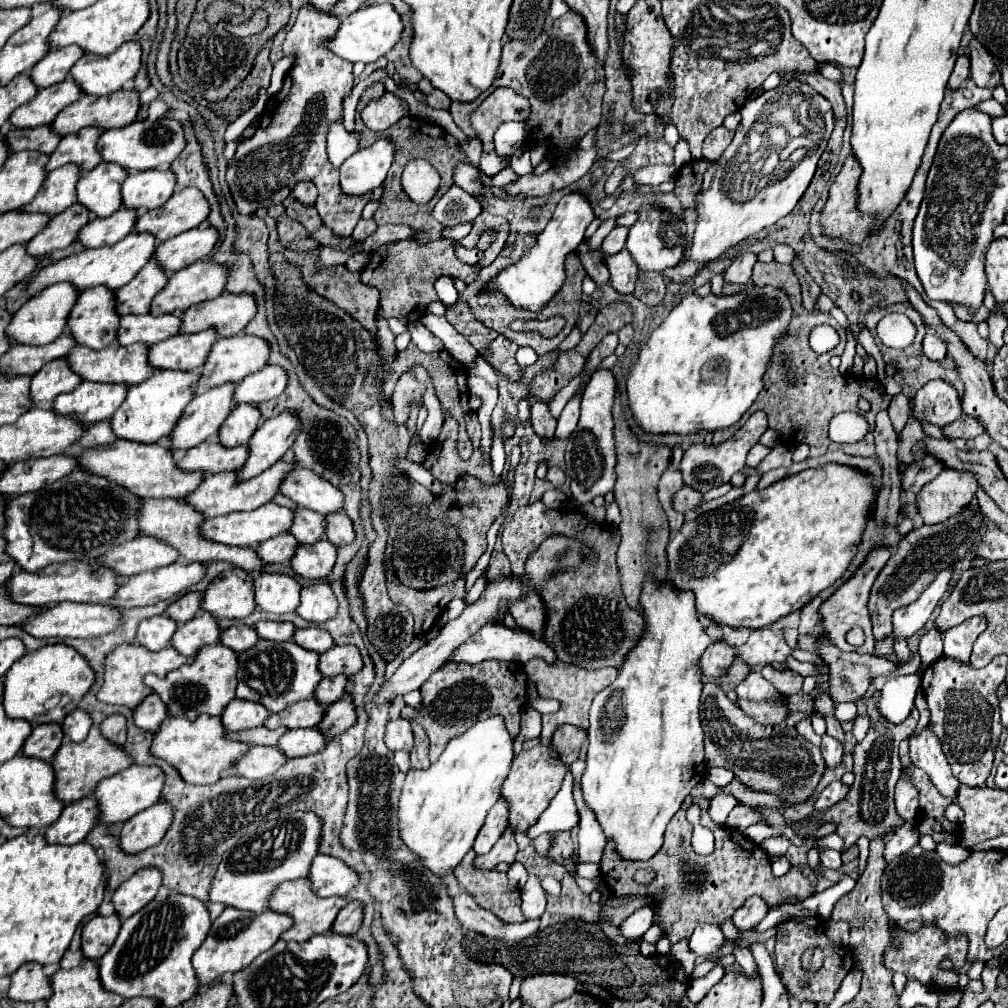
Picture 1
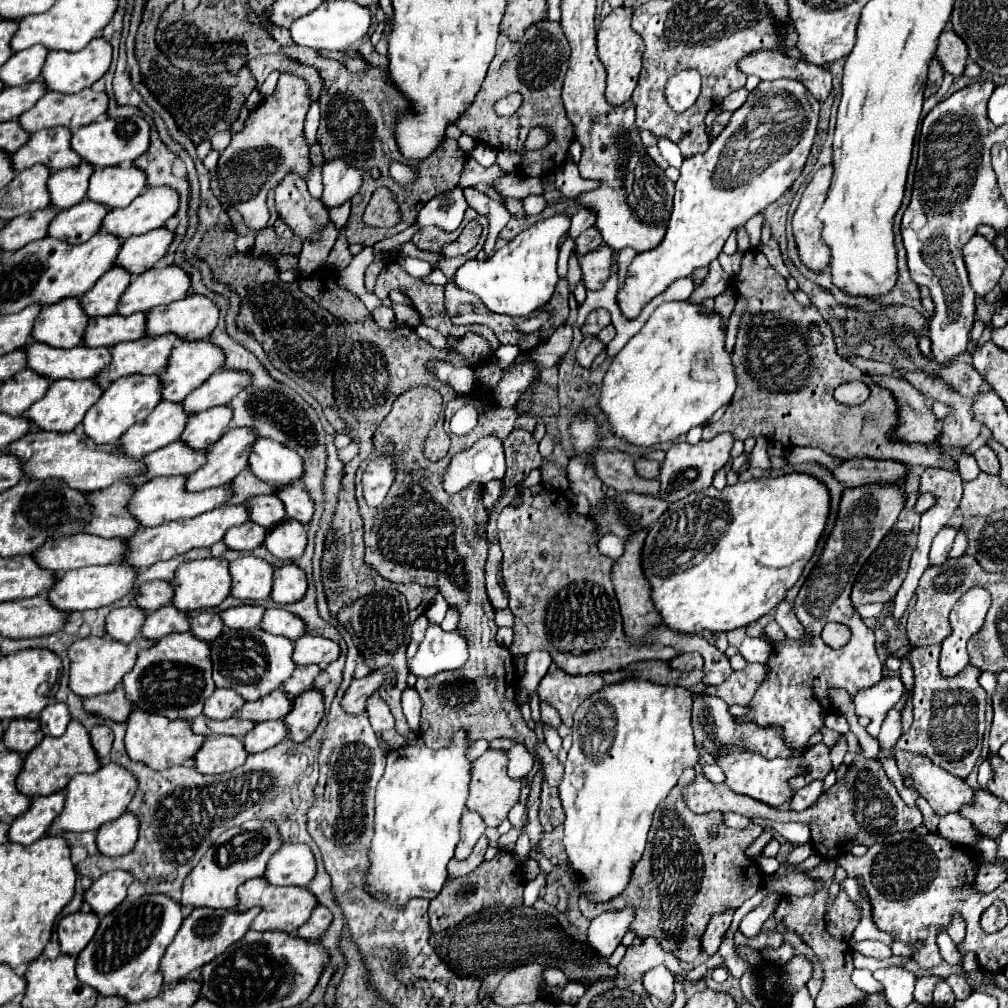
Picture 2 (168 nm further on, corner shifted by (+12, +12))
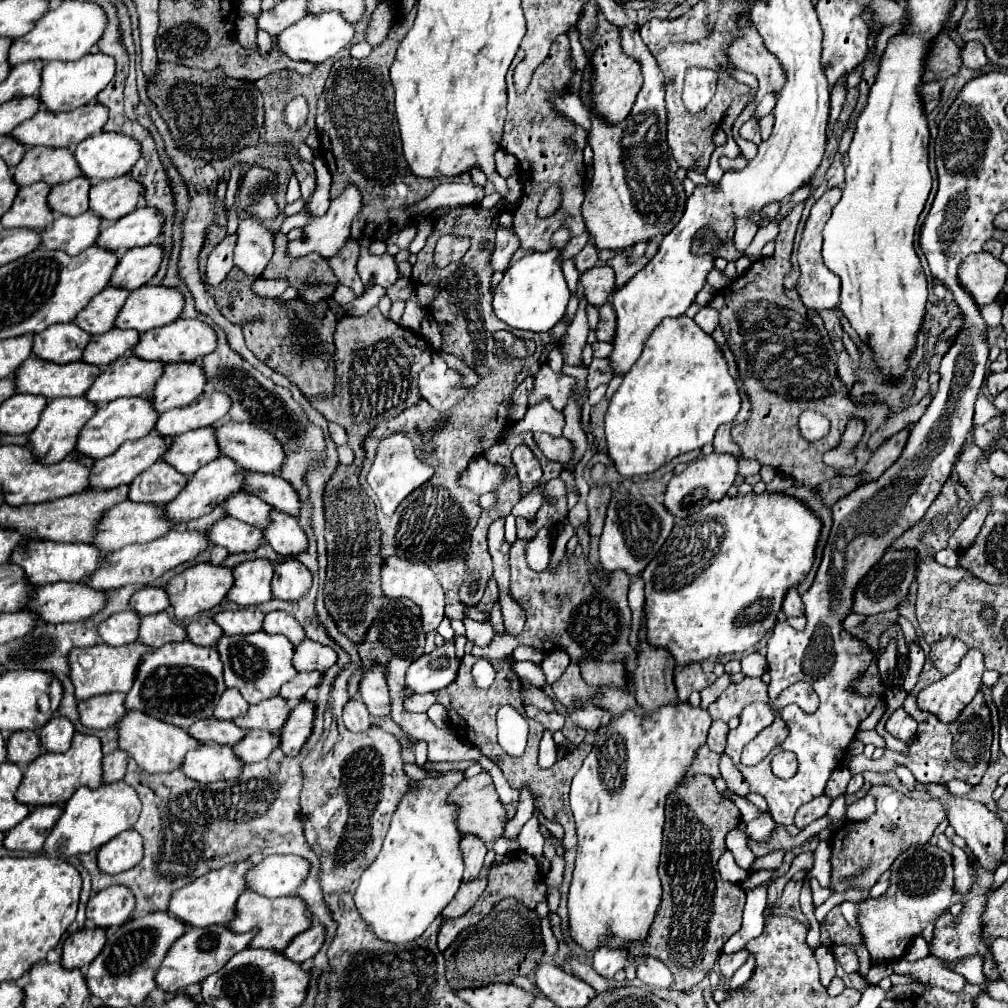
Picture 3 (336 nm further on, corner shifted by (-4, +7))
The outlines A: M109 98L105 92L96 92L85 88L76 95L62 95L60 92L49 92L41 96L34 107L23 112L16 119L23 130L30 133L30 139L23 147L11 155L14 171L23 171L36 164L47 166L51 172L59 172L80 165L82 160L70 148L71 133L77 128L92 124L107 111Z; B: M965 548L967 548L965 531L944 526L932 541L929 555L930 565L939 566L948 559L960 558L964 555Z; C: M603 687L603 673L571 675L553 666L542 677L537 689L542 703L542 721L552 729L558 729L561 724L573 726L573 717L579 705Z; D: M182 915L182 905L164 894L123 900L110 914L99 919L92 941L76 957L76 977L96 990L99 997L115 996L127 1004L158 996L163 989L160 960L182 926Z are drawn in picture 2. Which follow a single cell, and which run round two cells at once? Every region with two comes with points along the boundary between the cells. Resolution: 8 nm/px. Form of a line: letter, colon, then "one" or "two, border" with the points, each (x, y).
A: two, border (71, 132), (63, 126), (57, 126), (39, 129), (30, 134)
B: two, border (959, 530), (948, 552), (949, 558)
C: two, border (542, 704), (544, 702), (549, 703), (556, 710), (562, 723)
D: one

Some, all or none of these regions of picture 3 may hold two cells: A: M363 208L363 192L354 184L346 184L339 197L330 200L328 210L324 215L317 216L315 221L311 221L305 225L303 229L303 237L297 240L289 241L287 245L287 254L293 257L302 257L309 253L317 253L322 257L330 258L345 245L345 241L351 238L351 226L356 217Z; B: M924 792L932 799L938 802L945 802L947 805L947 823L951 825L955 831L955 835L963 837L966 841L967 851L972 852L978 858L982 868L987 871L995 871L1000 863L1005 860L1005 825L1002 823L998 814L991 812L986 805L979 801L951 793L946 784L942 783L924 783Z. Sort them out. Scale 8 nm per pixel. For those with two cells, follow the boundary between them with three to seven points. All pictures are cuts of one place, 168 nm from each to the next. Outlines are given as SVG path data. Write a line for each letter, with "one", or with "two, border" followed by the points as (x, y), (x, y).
A: one
B: one

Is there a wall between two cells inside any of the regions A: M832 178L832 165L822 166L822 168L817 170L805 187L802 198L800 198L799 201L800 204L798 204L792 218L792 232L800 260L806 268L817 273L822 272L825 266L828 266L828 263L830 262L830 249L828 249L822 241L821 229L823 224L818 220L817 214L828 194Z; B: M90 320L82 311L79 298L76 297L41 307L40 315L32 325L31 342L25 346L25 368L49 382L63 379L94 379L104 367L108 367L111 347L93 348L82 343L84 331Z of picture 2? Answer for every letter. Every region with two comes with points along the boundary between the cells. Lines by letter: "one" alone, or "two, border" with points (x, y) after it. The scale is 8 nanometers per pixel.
A: one
B: two, border (31, 341), (38, 341), (51, 347), (62, 348), (74, 347), (81, 343)

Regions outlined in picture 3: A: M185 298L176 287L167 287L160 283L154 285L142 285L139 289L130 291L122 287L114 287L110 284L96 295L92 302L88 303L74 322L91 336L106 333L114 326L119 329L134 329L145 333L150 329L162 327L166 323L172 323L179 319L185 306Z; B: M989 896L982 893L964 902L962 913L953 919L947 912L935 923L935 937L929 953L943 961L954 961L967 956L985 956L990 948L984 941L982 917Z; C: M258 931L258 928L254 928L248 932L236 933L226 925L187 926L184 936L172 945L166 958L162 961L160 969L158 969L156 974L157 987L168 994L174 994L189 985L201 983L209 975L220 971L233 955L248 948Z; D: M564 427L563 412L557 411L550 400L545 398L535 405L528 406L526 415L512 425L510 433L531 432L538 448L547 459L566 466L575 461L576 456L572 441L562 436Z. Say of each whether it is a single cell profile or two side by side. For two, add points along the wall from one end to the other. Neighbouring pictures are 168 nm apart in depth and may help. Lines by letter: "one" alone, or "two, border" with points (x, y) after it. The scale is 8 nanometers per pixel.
A: two, border (131, 291), (115, 318), (115, 325)
B: one
C: one
D: two, border (533, 434), (539, 431), (554, 437), (561, 436)

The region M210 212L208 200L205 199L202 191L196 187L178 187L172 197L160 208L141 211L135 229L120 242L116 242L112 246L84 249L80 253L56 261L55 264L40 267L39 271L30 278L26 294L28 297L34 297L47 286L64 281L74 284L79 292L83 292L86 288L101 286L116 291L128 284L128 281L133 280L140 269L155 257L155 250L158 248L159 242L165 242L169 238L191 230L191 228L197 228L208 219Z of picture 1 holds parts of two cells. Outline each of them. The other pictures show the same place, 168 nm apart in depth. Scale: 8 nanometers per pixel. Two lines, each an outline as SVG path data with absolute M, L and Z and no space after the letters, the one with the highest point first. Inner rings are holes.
M178 187L160 208L141 211L135 229L153 234L159 242L165 242L191 228L197 228L208 219L210 212L208 200L202 191L196 187Z
M133 229L128 236L112 246L84 249L80 253L72 254L68 258L56 261L55 264L40 267L39 271L30 278L26 294L28 297L34 297L47 286L64 281L74 284L74 287L78 288L79 292L83 292L86 288L101 286L108 287L111 291L116 291L128 284L128 281L133 280L133 277L137 276L140 269L144 268L144 265L155 257L155 250L158 245L159 241L153 234L138 232Z

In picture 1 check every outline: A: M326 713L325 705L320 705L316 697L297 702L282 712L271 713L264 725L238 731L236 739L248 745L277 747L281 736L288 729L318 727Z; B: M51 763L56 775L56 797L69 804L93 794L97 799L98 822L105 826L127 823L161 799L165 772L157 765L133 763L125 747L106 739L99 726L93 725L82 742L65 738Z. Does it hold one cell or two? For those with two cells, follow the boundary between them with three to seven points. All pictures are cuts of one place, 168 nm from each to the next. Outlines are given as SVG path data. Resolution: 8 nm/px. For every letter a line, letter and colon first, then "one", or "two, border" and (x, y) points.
A: two, border (263, 725), (271, 728), (284, 725), (289, 728)
B: two, border (132, 762), (122, 771), (104, 777), (96, 785), (93, 793)

